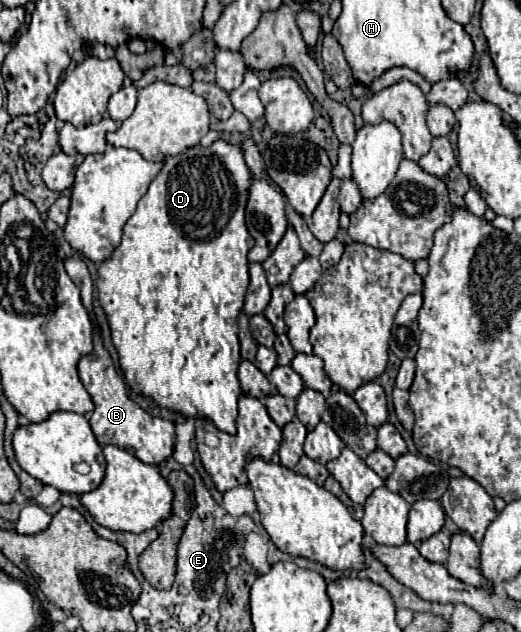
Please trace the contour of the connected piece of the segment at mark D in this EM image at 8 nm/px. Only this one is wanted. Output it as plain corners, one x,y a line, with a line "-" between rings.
223,140
213,142
209,148
203,148
201,144
185,150
183,154
171,158
167,156
163,162
163,170
159,176
149,184
147,194
139,200
137,210
133,216
127,220
123,228
123,240
115,248
113,256
105,260
99,266
99,278
97,278
97,290
99,290
99,302
101,308
107,316
109,328
111,328
111,342
117,348
119,354
119,366
123,370
123,376
129,384
129,388
135,394
143,394
145,398
151,398
157,406
179,412
187,418
203,418
215,424
221,432
235,434
235,420
237,420
237,400
241,396
241,384
237,378
237,366
241,362
240,342
238,338
239,328
237,318
243,308
245,292
249,286
249,262
247,254
253,248
253,238
249,236
245,228
245,200
247,200
247,190
249,190
249,180
251,180
251,170
243,160
243,154
237,146
227,144

